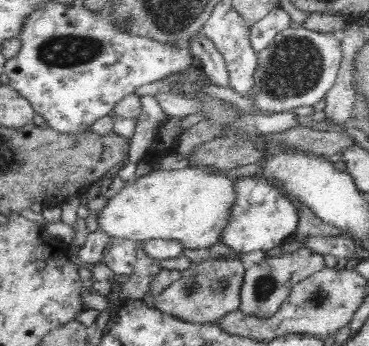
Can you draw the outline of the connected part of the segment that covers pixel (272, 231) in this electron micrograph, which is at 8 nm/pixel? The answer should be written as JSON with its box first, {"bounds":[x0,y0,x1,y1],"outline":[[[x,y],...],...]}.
{"bounds":[220,175,300,253],"outline":[[[251,175],[239,176],[235,181],[237,182],[238,201],[233,207],[230,227],[226,227],[220,243],[240,253],[252,253],[259,250],[272,253],[278,250],[278,245],[282,241],[297,232],[300,219],[298,205],[267,177],[255,179]]]}

